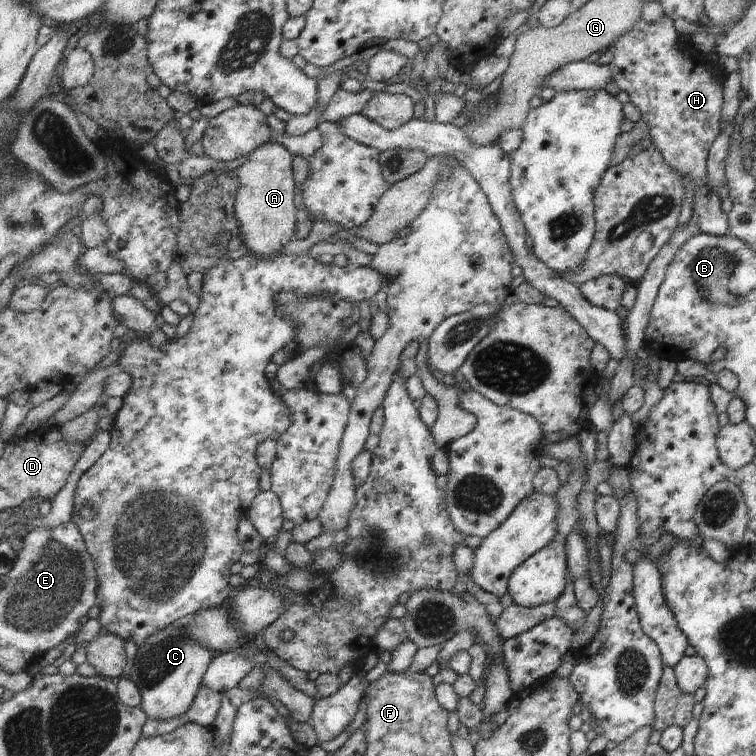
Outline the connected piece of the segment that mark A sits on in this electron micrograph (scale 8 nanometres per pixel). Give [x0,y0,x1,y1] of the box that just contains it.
[236,143,301,259]

